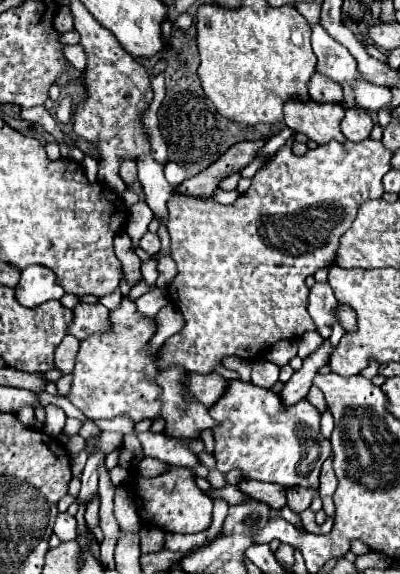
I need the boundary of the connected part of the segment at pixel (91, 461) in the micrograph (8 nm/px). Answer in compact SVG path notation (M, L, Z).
M99 451L93 453L93 455L89 455L87 465L85 465L83 473L81 473L81 491L79 491L79 495L77 495L77 503L85 505L85 507L87 507L87 503L89 503L93 497L97 497L97 465L99 465L103 459L105 459L105 455L99 453Z

